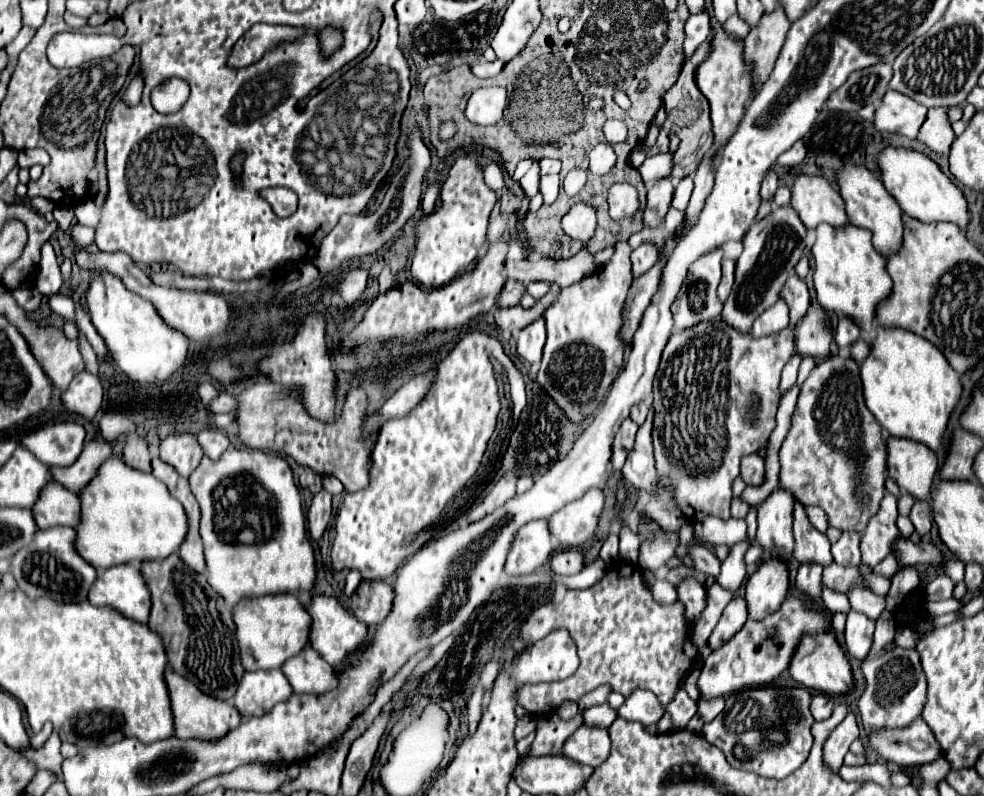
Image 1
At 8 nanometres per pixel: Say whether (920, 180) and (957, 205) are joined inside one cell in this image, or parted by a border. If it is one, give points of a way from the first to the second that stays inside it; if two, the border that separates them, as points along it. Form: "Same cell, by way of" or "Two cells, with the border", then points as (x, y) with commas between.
Same cell, by way of (939, 199)

